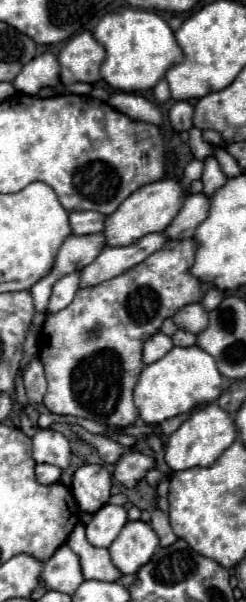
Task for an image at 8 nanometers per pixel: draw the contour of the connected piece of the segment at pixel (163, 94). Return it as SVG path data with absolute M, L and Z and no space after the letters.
M160 79L158 81L158 85L153 89L153 96L158 103L164 103L170 99L170 89L168 89L166 79Z

